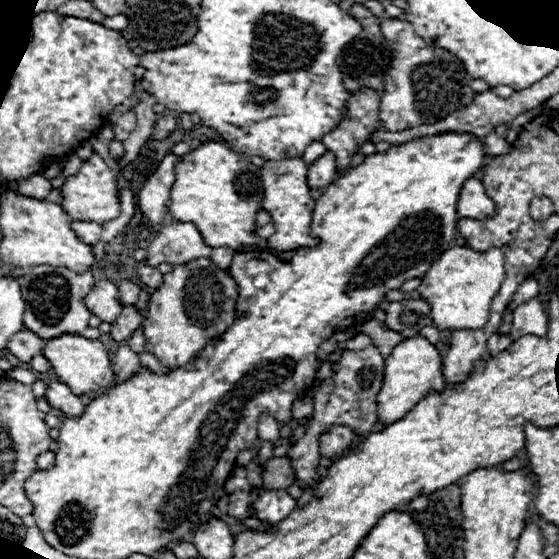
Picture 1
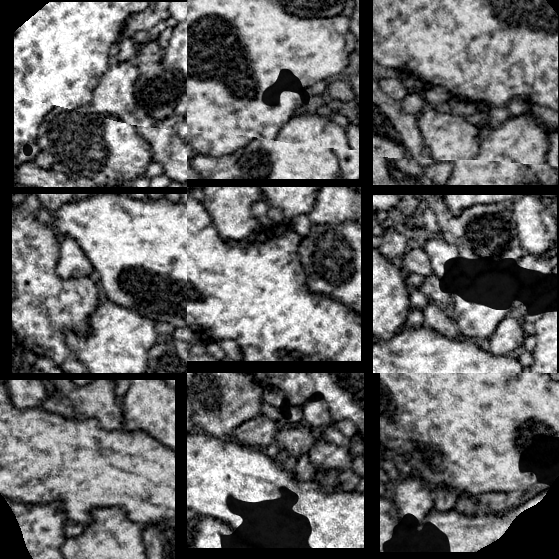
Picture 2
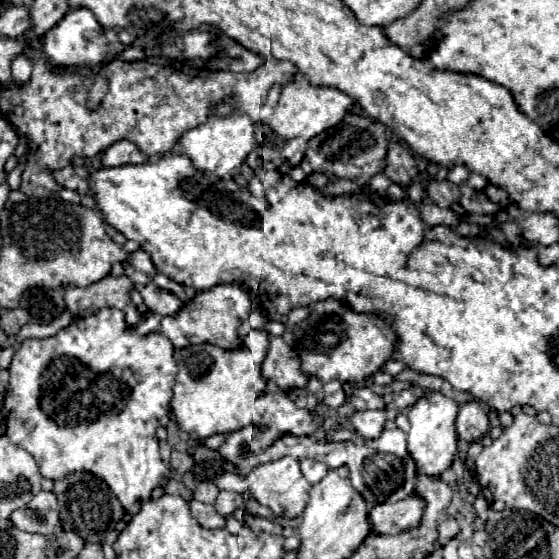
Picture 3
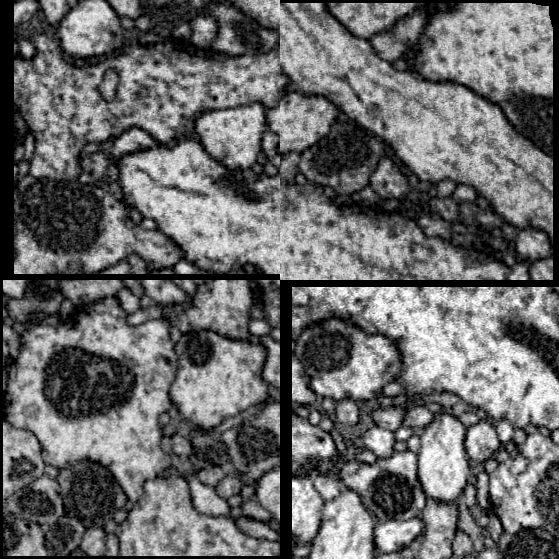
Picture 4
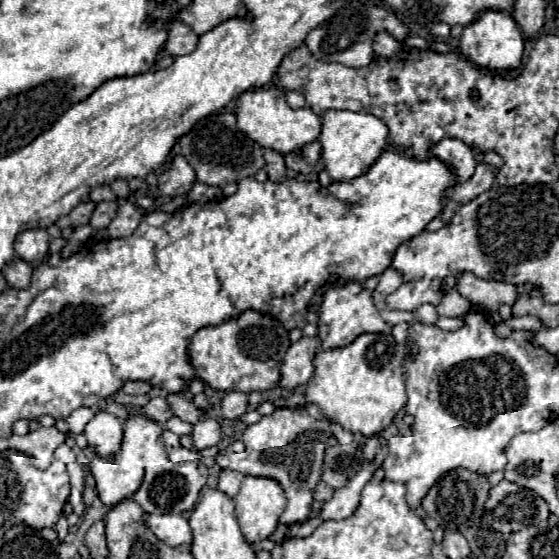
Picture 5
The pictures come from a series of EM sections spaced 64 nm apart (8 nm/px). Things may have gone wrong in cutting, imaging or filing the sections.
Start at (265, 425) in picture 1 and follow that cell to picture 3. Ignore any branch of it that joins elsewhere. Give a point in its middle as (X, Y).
(433, 216)

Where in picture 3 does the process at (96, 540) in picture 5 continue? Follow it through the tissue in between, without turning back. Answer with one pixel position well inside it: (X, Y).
(449, 529)

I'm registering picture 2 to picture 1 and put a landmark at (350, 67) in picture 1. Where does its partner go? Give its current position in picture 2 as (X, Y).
(174, 99)

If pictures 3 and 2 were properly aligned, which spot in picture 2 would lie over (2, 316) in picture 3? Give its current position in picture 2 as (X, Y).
(141, 54)

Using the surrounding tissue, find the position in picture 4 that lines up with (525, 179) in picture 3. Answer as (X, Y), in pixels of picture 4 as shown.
(518, 192)

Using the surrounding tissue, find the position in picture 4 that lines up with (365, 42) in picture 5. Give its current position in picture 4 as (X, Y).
(219, 37)

